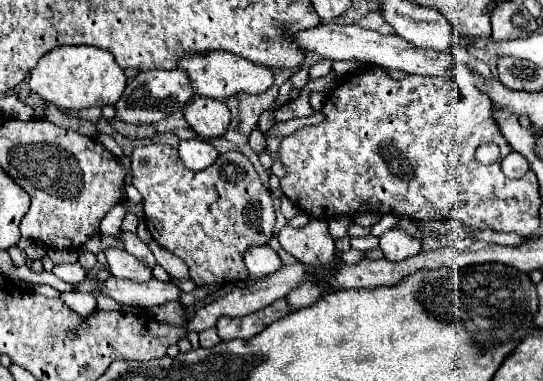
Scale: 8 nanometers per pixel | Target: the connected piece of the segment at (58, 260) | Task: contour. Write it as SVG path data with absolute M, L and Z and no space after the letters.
M50 248L48 254L54 264L76 263L78 260L78 254L74 250Z

